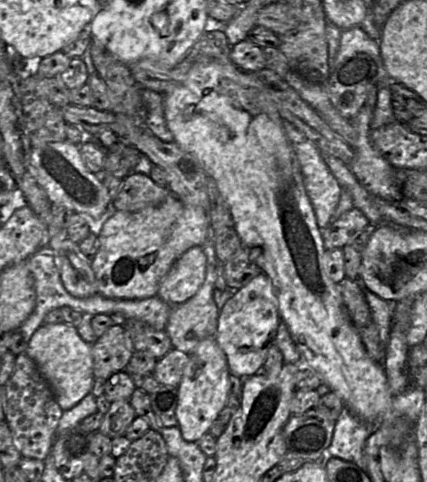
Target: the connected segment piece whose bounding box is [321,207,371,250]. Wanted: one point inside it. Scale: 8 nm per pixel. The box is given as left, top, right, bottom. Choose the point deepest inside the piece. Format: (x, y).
(338, 232)

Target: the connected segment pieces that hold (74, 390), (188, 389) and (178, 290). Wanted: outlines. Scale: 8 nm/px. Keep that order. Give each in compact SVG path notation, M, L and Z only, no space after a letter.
M43 323L28 341L25 353L34 361L39 372L52 387L63 411L80 402L94 384L92 344L84 341L77 328L68 323Z
M215 336L201 340L195 350L189 354L189 360L178 385L176 407L178 427L184 440L196 442L209 432L226 404L229 393L229 374L225 353L219 347Z
M202 246L184 252L162 279L158 296L170 305L178 305L192 298L206 276L207 257Z

